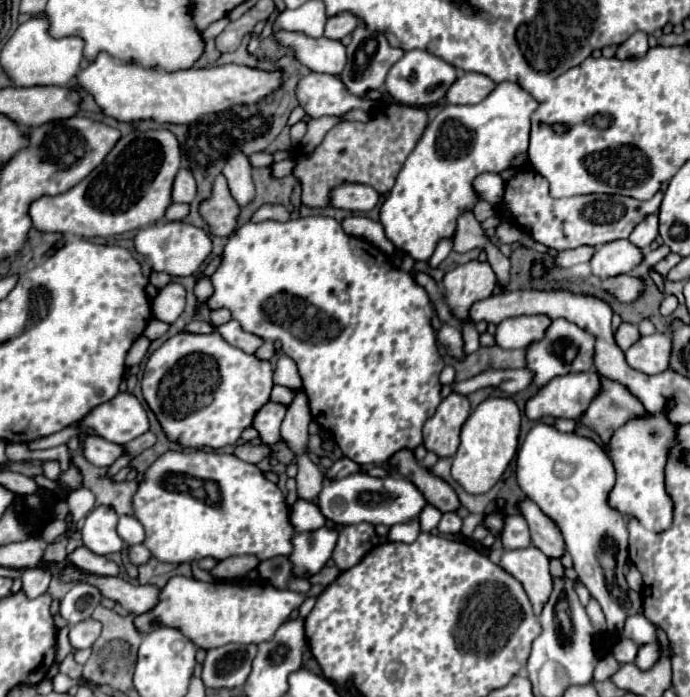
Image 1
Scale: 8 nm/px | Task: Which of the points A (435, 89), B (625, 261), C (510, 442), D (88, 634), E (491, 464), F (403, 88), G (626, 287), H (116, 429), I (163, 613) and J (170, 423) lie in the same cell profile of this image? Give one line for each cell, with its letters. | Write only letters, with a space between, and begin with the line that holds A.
A F
B
C E
D
G
H
I
J

